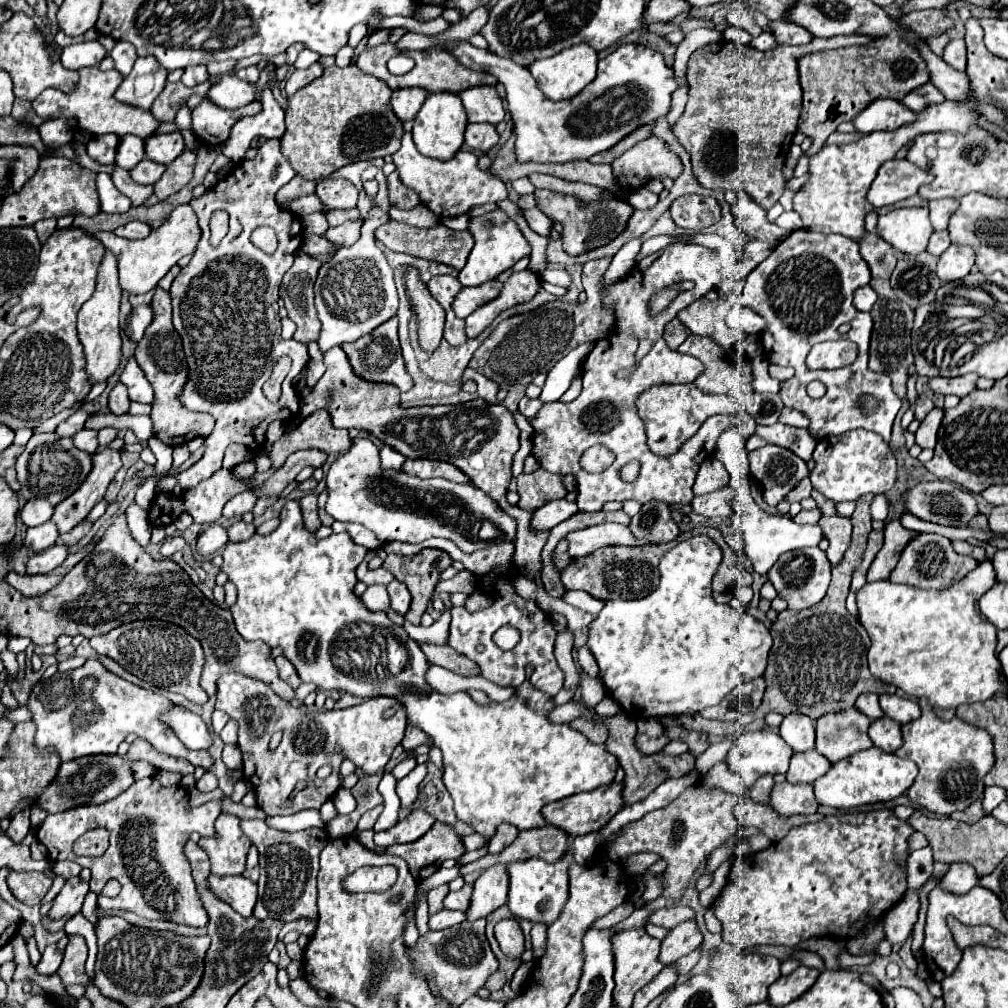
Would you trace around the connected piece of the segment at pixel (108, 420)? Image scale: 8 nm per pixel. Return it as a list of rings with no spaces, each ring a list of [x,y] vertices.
[[[145,415],[94,416],[87,419],[84,427],[97,431],[105,427],[113,427],[118,430],[130,429],[140,441],[147,441],[152,436],[152,422],[150,417]]]

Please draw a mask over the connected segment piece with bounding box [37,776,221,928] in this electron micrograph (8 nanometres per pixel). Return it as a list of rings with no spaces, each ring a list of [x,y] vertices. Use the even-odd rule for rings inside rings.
[[[149,776],[137,780],[123,794],[105,804],[77,806],[65,812],[47,814],[39,828],[37,840],[47,846],[49,860],[69,860],[69,842],[75,842],[81,834],[93,828],[109,830],[111,842],[101,858],[71,858],[73,862],[91,870],[89,884],[91,890],[99,894],[97,904],[103,910],[129,910],[149,920],[169,920],[175,924],[203,928],[209,922],[209,914],[191,878],[191,866],[183,854],[183,846],[191,832],[213,836],[213,824],[219,814],[219,802],[207,802],[193,808],[185,788],[165,788],[153,776]],[[109,878],[117,878],[121,882],[121,892],[115,898],[101,896],[101,888]]]

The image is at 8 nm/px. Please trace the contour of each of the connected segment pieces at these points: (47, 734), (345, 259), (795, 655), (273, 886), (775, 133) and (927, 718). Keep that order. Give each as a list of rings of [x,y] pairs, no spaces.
[[[89,658],[81,668],[67,674],[57,672],[49,680],[37,682],[25,706],[31,712],[31,720],[37,724],[35,746],[39,750],[53,748],[61,760],[73,760],[87,754],[115,754],[117,746],[129,734],[135,734],[147,740],[161,754],[185,758],[193,766],[203,766],[205,770],[213,764],[207,750],[185,748],[175,732],[161,720],[161,716],[175,706],[173,702],[111,674],[93,658]]]
[[[373,208],[361,228],[361,238],[353,246],[341,248],[329,262],[321,266],[315,292],[315,308],[321,320],[321,332],[317,340],[321,352],[327,352],[329,348],[341,346],[345,342],[359,340],[367,332],[373,332],[377,326],[393,318],[397,312],[393,268],[387,264],[373,236],[375,228],[385,222],[389,222],[389,214],[383,214],[379,208]]]
[[[865,494],[865,496],[861,496],[857,500],[857,508],[855,508],[855,512],[851,516],[853,540],[851,540],[851,546],[845,552],[845,558],[841,560],[841,564],[833,566],[833,578],[831,578],[831,584],[829,584],[829,590],[827,590],[825,598],[819,604],[815,604],[813,608],[807,608],[805,612],[799,612],[799,614],[797,612],[783,610],[777,616],[777,620],[773,622],[773,626],[771,626],[773,648],[771,648],[771,654],[769,654],[769,666],[765,670],[767,690],[765,690],[761,708],[757,708],[753,712],[755,718],[765,718],[769,712],[779,712],[783,716],[789,716],[793,712],[799,712],[799,714],[809,716],[811,720],[819,720],[821,716],[825,716],[829,712],[849,710],[855,704],[857,696],[863,694],[863,692],[875,692],[875,694],[889,694],[891,690],[895,692],[895,688],[891,684],[877,680],[869,672],[869,666],[867,666],[867,650],[869,650],[871,640],[869,640],[863,624],[855,616],[851,616],[847,612],[847,608],[845,608],[845,598],[849,594],[851,576],[859,568],[859,564],[863,560],[863,554],[865,554],[865,548],[867,548],[867,538],[869,538],[869,532],[871,532],[869,506],[871,506],[873,498],[875,498],[875,494]]]
[[[241,820],[243,834],[259,850],[259,900],[255,904],[253,916],[259,920],[279,918],[285,922],[305,918],[317,918],[317,880],[319,857],[327,844],[327,832],[323,828],[309,828],[301,832],[279,832],[269,828],[263,820]]]
[[[831,36],[831,38],[813,38],[809,44],[803,46],[777,46],[771,52],[761,52],[755,50],[751,46],[741,46],[729,40],[721,40],[717,44],[707,44],[703,48],[697,48],[691,58],[689,58],[689,70],[687,70],[687,80],[689,80],[689,102],[685,106],[685,112],[681,114],[681,118],[677,120],[677,124],[673,126],[675,136],[681,140],[681,144],[685,146],[685,150],[691,154],[691,162],[693,162],[693,172],[695,178],[699,180],[699,184],[703,184],[705,188],[713,188],[713,190],[745,190],[763,210],[769,210],[783,194],[785,188],[785,178],[783,178],[783,166],[785,166],[785,156],[787,150],[791,146],[791,140],[797,132],[797,120],[801,114],[801,86],[799,86],[799,72],[797,72],[797,58],[813,52],[813,50],[831,50],[831,48],[841,48],[841,46],[851,46],[851,44],[867,44],[873,38],[869,36]]]
[[[925,698],[919,700],[919,706],[923,712],[921,718],[901,726],[905,742],[895,754],[913,760],[919,766],[919,776],[907,790],[909,800],[931,812],[949,816],[955,810],[965,810],[969,804],[973,804],[973,800],[983,796],[983,776],[989,772],[995,760],[993,740],[985,730],[965,724],[959,718],[943,722],[935,716]]]

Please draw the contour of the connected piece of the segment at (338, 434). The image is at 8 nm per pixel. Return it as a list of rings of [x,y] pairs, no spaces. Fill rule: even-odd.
[[[317,410],[307,416],[289,436],[281,436],[275,444],[271,444],[269,458],[273,468],[279,468],[285,458],[297,450],[321,450],[327,454],[345,454],[353,446],[349,438],[349,430],[335,428],[329,412]]]

